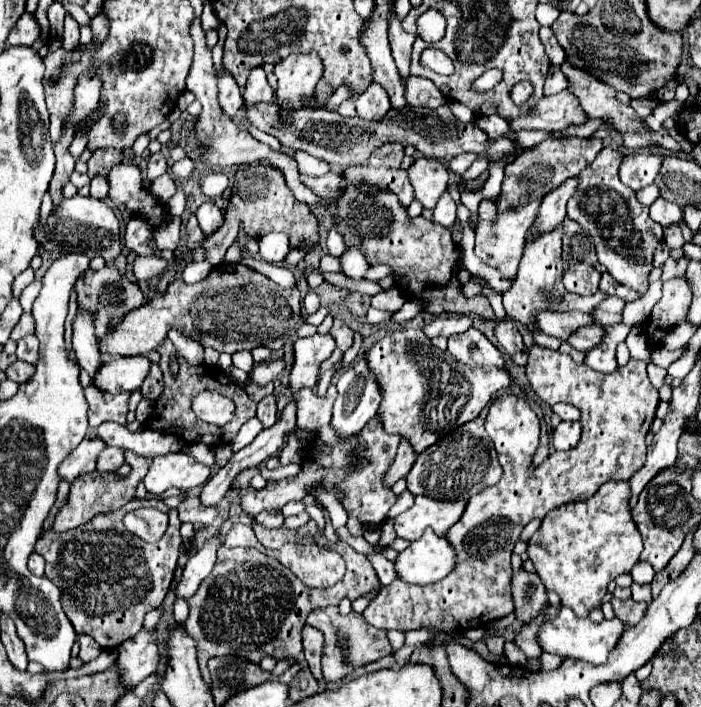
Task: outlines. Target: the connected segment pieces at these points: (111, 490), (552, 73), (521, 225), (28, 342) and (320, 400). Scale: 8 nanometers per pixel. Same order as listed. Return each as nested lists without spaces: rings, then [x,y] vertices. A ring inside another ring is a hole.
[[[135,457],[135,469],[131,471],[131,475],[127,477],[121,477],[119,473],[99,473],[99,471],[93,471],[89,475],[79,475],[73,483],[71,483],[71,491],[69,491],[69,497],[65,501],[65,505],[59,509],[57,517],[55,517],[55,523],[53,527],[55,529],[73,529],[73,527],[79,527],[83,523],[87,523],[89,519],[93,519],[95,515],[99,513],[109,513],[109,511],[117,511],[121,507],[125,507],[125,503],[129,503],[133,497],[135,497],[135,489],[137,489],[137,483],[139,479],[143,479],[145,471],[147,471],[147,459],[143,457]]]
[[[553,65],[553,67],[549,69],[547,79],[545,79],[545,89],[543,89],[543,93],[545,93],[545,95],[557,95],[557,93],[561,93],[563,89],[567,89],[567,85],[569,85],[569,81],[565,79],[561,67],[559,67],[559,65]]]
[[[531,201],[517,211],[509,211],[501,215],[499,219],[495,217],[495,207],[479,207],[481,223],[475,229],[475,255],[483,263],[499,269],[503,277],[511,279],[517,273],[517,265],[519,265],[519,257],[521,257],[525,233],[527,233],[527,221],[531,221],[533,215],[537,215],[537,207],[539,207],[539,201]]]
[[[29,335],[29,337],[23,337],[23,339],[17,341],[17,357],[23,359],[23,361],[29,359],[34,366],[37,365],[37,361],[39,361],[39,341],[37,341],[35,335]]]
[[[336,377],[325,393],[325,397],[319,397],[311,389],[301,389],[297,395],[299,409],[297,409],[297,427],[317,431],[321,425],[330,423],[333,404],[337,398]]]

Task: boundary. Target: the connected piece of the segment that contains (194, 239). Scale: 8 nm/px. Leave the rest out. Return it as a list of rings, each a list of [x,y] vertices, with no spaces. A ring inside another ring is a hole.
[[[191,215],[189,223],[187,223],[187,237],[189,237],[191,243],[201,243],[203,241],[203,231],[201,231],[195,215]]]

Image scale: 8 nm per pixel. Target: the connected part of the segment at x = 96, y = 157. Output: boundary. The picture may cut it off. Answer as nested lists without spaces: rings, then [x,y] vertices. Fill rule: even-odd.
[[[99,149],[99,151],[93,151],[87,165],[89,165],[91,175],[107,175],[111,171],[111,167],[121,163],[121,161],[123,161],[123,151]]]

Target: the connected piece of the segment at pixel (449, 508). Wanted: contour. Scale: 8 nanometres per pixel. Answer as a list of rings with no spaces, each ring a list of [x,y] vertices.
[[[423,495],[415,497],[415,505],[395,517],[395,531],[399,537],[417,541],[427,527],[437,535],[445,535],[463,515],[467,499],[437,501]]]

